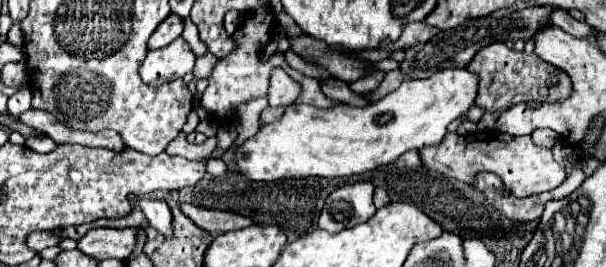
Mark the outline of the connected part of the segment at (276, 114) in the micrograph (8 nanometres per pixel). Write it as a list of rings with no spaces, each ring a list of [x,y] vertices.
[[[266,107],[262,113],[260,113],[260,125],[266,125],[266,123],[274,123],[276,119],[280,119],[284,115],[288,107]]]

